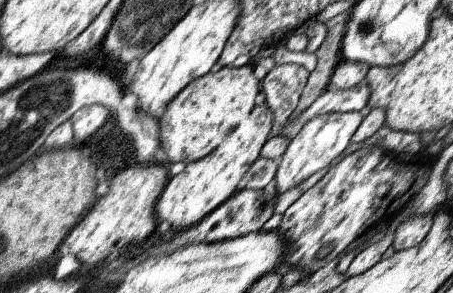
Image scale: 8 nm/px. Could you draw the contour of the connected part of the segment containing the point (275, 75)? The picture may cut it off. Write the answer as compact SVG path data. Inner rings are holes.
M282 64L272 68L266 74L266 77L261 83L261 91L265 95L266 105L271 107L274 119L272 119L272 131L270 131L270 138L275 137L282 130L287 123L293 109L298 105L302 90L307 84L310 72L299 64Z

